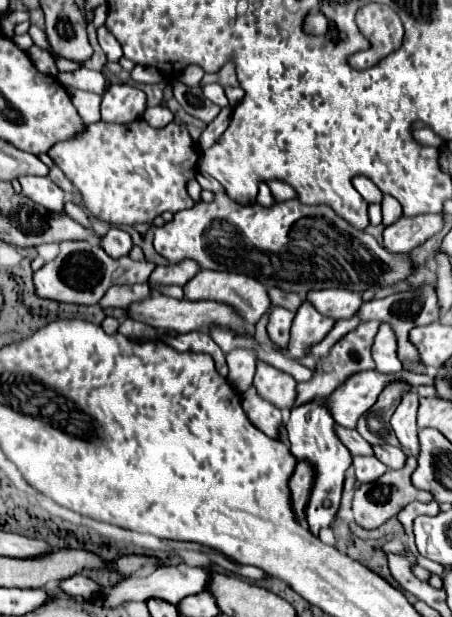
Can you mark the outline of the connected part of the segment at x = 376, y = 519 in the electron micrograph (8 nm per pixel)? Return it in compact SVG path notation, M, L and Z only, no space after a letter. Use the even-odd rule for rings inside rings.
M411 456L407 458L407 464L401 470L387 470L383 474L383 478L379 478L379 482L371 482L371 484L363 484L359 490L355 490L355 498L353 498L353 514L355 514L355 522L361 528L379 528L383 522L387 522L391 516L397 516L399 510L403 510L409 502L431 502L433 496L425 490L419 490L413 486L411 482L411 474L415 472L417 466L417 458Z

